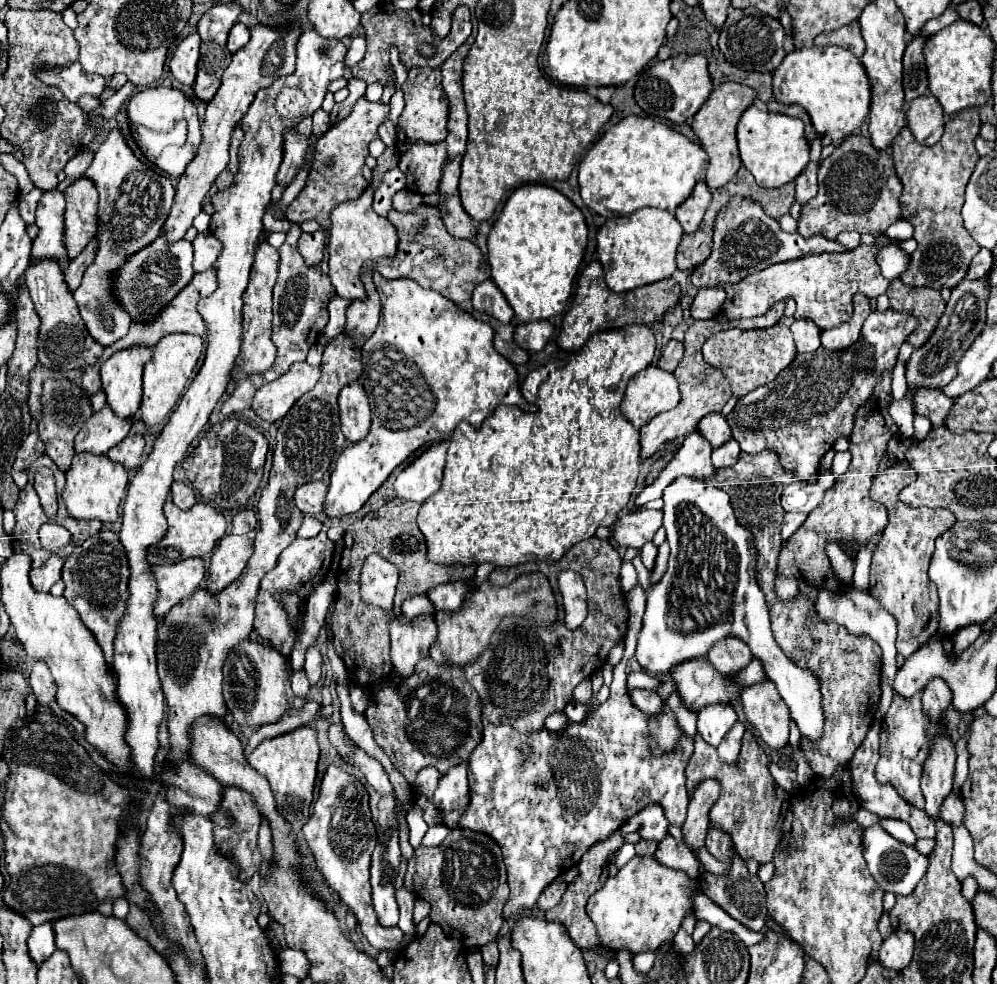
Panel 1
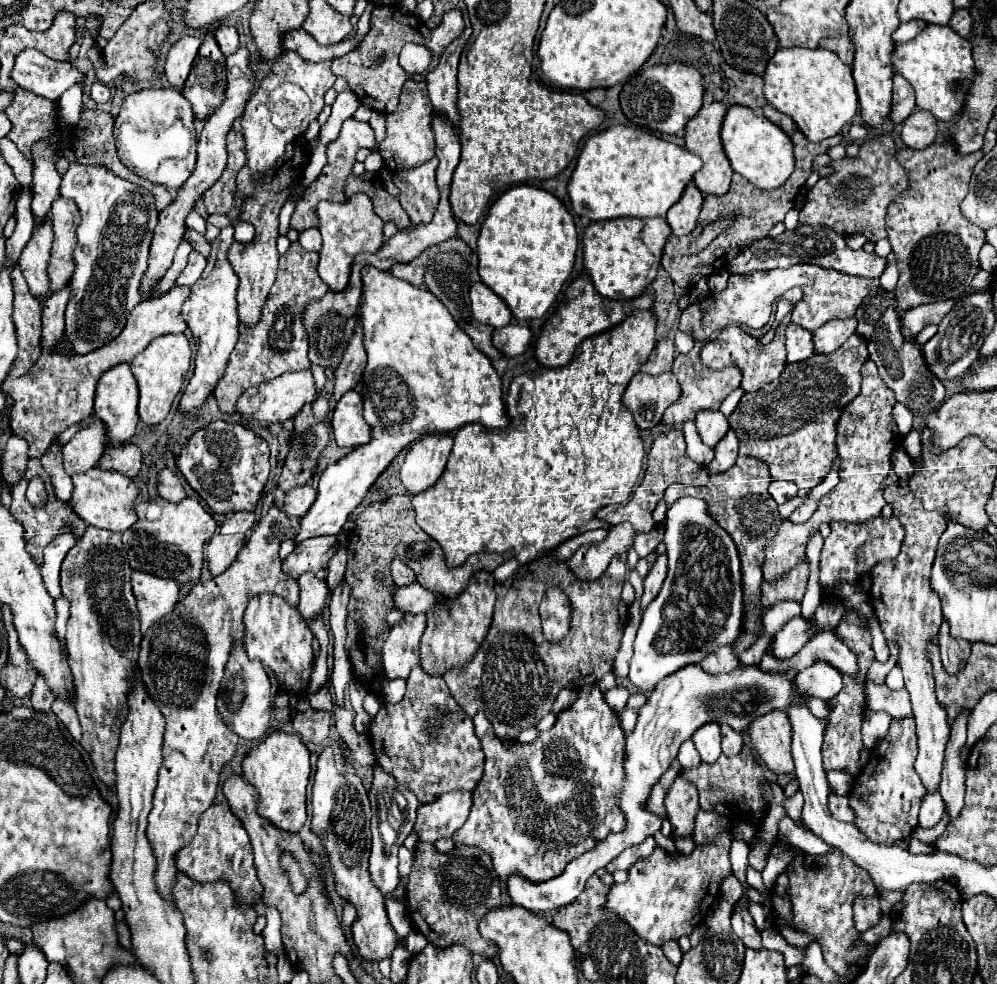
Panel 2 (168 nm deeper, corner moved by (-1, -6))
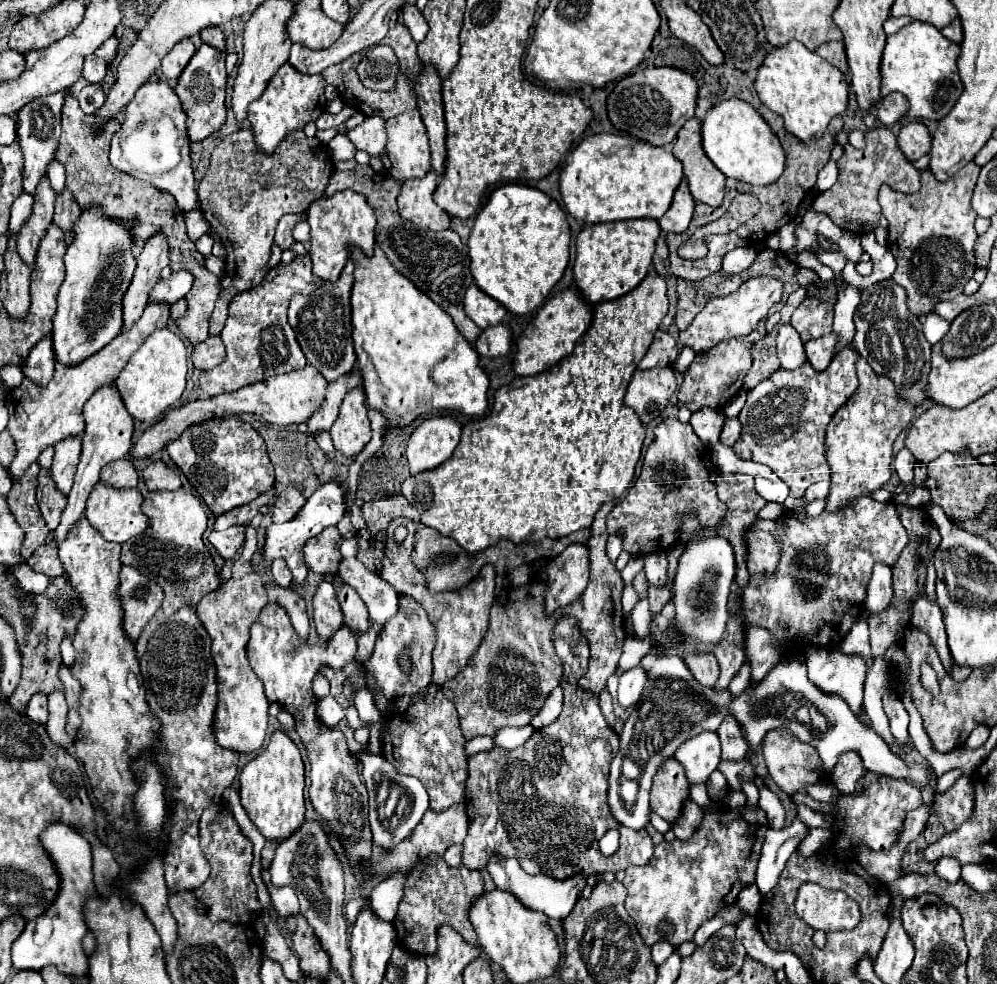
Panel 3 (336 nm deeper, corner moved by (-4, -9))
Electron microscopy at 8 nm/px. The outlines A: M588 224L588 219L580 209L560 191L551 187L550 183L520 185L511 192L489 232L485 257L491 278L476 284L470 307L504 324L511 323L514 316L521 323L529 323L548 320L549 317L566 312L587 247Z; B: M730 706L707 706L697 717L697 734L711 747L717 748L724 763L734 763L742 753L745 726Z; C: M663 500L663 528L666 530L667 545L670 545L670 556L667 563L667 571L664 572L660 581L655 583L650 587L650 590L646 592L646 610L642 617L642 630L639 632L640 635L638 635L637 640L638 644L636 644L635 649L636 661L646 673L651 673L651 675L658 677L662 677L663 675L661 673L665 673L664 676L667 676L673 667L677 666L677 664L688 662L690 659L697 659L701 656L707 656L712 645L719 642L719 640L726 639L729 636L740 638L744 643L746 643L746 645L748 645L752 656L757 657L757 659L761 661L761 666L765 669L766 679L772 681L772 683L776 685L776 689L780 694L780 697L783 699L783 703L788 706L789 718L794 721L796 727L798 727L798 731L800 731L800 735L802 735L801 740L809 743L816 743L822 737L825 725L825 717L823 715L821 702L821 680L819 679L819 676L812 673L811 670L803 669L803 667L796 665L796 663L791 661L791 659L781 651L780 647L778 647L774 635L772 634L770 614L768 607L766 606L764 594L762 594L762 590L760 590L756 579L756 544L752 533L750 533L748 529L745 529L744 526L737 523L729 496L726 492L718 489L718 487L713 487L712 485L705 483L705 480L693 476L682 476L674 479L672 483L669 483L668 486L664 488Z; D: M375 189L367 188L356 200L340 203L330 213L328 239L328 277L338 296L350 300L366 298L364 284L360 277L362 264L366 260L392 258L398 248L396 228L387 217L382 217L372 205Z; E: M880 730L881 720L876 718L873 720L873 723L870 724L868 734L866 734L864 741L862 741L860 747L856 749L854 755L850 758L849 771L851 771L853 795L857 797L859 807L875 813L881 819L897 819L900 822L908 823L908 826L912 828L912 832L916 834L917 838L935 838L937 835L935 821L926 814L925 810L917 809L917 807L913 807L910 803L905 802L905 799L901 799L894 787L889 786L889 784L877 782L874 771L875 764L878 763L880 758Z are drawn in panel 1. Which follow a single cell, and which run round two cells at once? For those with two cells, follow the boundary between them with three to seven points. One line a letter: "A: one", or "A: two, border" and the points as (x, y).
A: two, border (491, 278), (504, 297), (515, 315)
B: two, border (737, 721), (721, 738), (717, 748)
C: one
D: one
E: one

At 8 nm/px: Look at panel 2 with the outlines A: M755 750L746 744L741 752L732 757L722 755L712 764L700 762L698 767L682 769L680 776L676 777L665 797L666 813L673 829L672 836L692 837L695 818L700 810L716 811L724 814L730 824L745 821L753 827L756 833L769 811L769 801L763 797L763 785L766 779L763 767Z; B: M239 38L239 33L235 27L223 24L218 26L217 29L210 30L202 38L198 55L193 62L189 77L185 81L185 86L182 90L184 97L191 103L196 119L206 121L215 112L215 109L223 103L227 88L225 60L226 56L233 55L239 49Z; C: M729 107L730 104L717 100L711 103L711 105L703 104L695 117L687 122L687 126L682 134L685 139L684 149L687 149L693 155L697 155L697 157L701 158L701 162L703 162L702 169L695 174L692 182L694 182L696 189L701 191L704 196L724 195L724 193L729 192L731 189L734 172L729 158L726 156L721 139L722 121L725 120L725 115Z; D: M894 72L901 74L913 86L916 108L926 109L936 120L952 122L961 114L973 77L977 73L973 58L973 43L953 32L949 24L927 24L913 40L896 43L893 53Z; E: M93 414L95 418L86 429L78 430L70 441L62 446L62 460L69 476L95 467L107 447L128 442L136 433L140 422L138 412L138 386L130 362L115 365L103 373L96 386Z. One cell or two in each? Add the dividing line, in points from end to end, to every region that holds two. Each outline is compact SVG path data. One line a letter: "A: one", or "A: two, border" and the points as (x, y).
A: two, border (680, 776), (682, 775), (696, 787), (701, 809)
B: two, border (214, 30), (213, 36), (216, 39), (218, 48), (226, 55)
C: one
D: one
E: two, border (96, 419), (99, 419), (104, 424), (107, 446)

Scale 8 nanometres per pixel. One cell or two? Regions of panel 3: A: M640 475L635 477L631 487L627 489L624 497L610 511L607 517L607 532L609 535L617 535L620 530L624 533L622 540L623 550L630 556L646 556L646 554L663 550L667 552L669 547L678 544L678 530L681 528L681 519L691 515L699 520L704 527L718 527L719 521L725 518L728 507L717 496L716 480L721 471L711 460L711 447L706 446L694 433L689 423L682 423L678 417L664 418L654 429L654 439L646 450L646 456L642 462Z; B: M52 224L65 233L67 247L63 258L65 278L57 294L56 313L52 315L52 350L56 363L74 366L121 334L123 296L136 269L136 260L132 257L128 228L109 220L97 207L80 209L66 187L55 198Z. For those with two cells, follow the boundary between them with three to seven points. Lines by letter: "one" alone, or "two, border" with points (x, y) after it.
A: one
B: two, border (84, 210), (75, 220), (73, 224), (75, 236), (71, 243), (66, 246)

